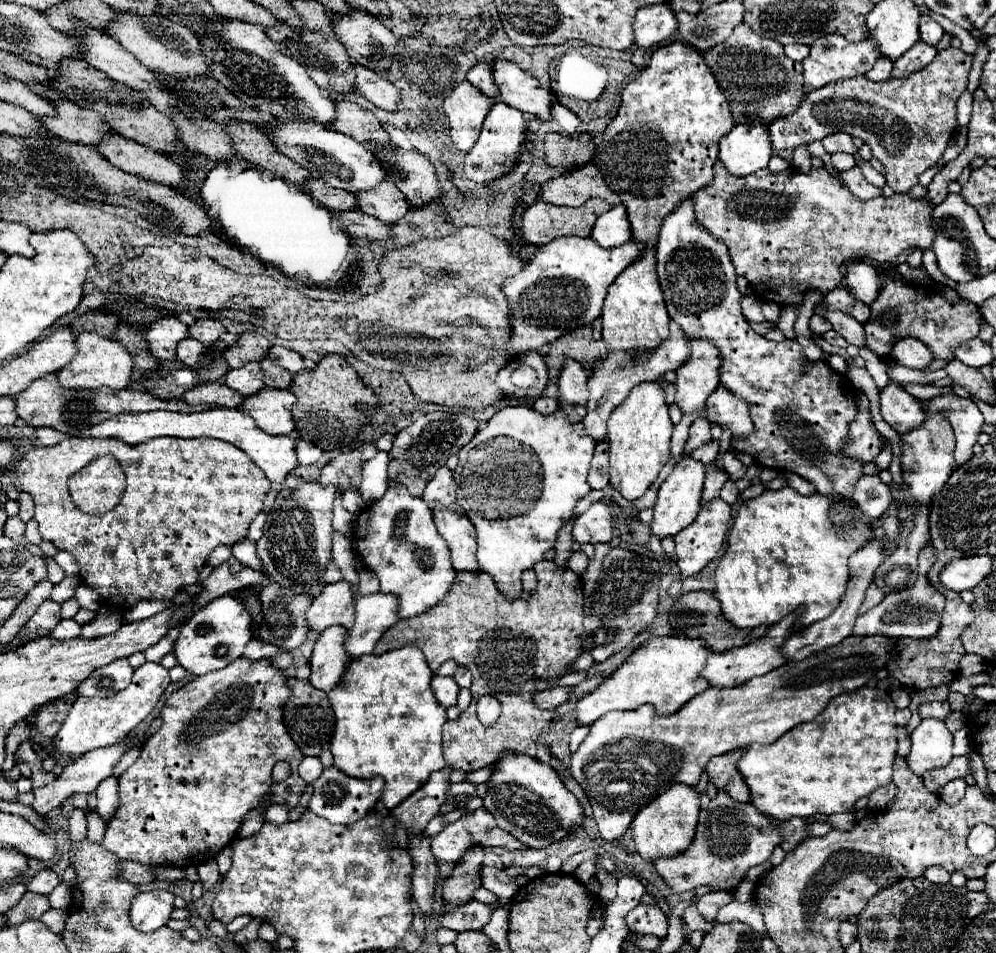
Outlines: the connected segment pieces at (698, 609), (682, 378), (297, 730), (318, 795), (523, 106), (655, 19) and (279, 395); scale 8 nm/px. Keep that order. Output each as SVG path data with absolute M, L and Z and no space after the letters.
M691 591L691 593L683 593L671 613L669 613L669 623L675 631L679 631L681 635L685 637L701 637L707 641L707 647L715 653L725 653L727 649L733 649L733 647L741 647L741 645L747 645L759 637L763 637L767 633L769 627L755 627L755 629L737 629L733 627L721 613L721 605L717 601L717 597L711 593L711 591Z
M705 341L691 343L691 359L677 369L675 403L683 415L703 411L707 397L719 387L719 351Z
M291 677L289 687L293 689L293 695L283 707L287 731L293 737L293 741L297 743L297 747L303 751L303 755L319 757L321 751L331 747L331 737L333 737L333 729L335 729L335 715L331 711L327 693L315 689L309 681L301 681L295 677Z
M329 767L321 773L321 777L313 783L313 797L309 801L309 811L327 819L329 823L355 823L357 819L365 817L369 809L377 803L383 791L383 777L373 779L355 779L341 773L335 767Z
M505 59L493 61L491 75L495 79L495 85L499 87L503 103L543 121L551 119L549 109L555 101L555 95L551 93L551 89L541 87L533 75L521 71L515 63Z
M657 3L651 7L641 7L633 21L635 41L633 45L641 51L663 47L665 43L673 41L677 31L675 13L669 9L667 3Z
M261 389L255 397L245 397L241 411L253 417L259 429L269 435L289 435L295 429L291 407L295 395L289 389Z

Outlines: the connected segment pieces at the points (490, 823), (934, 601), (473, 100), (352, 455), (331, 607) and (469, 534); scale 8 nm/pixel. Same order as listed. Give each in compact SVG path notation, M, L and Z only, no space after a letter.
M481 807L447 825L439 835L435 835L431 841L431 851L435 853L437 861L459 861L461 853L467 853L471 845L525 849L525 845L521 845L509 833L503 833L495 825L495 817L491 817L491 813Z
M925 545L919 553L919 577L913 583L913 587L885 595L885 601L881 601L879 607L867 611L865 615L859 615L857 623L853 627L853 635L885 635L891 639L897 639L897 637L915 637L915 639L935 637L937 629L939 629L939 619L941 619L945 599L941 593L937 593L927 583L927 577L925 577L929 567L935 561L933 555L935 555L935 549L931 545Z
M463 81L445 99L443 111L449 119L451 143L461 151L471 151L479 139L483 119L489 113L493 99L485 97L477 87Z
M361 443L357 449L347 451L347 453L339 453L335 459L331 459L323 471L319 481L323 485L333 483L339 491L345 491L351 483L359 485L361 483L361 463L371 459L377 453L373 443Z
M345 579L325 585L323 593L315 597L311 607L307 609L307 623L315 631L323 631L331 625L343 625L351 629L353 621L355 621L353 587Z
M453 503L449 509L435 509L435 525L441 537L449 543L451 547L451 559L455 571L477 571L477 561L475 561L475 527L469 521L469 517L457 509Z

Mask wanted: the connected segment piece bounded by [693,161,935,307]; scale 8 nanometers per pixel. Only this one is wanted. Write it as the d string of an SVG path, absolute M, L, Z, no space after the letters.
M717 161L713 171L713 183L693 195L695 217L707 231L725 241L737 275L743 275L755 287L759 301L771 301L781 307L801 305L803 293L809 287L817 287L825 295L839 287L843 279L839 265L849 257L867 255L879 263L893 263L906 249L929 249L935 239L935 231L931 227L935 205L927 197L913 199L911 195L893 195L889 199L879 197L871 201L859 201L825 168L811 169L809 175L803 175L797 169L787 169L783 173L761 169L759 173L747 177L735 177L721 167L721 161Z

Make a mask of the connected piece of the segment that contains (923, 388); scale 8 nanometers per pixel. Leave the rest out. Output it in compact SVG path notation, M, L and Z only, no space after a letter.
M913 383L901 385L908 393L911 393L911 395L917 397L920 400L927 400L935 396L953 392L950 386L936 387L934 385L922 385Z

